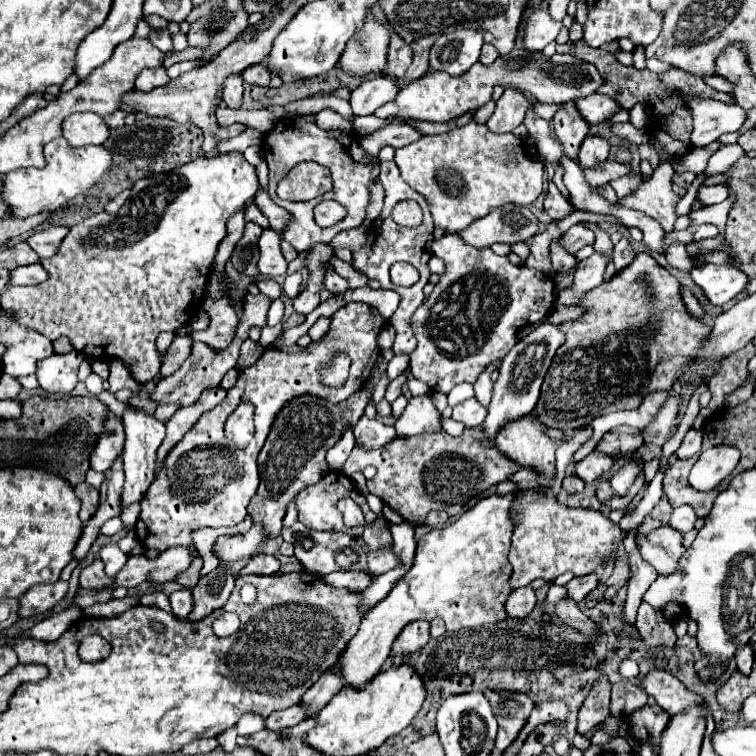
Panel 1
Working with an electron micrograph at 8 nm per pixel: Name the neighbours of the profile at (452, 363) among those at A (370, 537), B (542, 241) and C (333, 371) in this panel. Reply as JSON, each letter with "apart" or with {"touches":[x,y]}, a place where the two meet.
{"A":"apart","B":{"touches":[538,269]},"C":"apart"}

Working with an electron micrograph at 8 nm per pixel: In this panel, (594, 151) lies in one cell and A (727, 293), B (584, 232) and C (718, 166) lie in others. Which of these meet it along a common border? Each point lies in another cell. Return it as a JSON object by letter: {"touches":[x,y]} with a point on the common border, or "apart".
{"A":"apart","B":"apart","C":"apart"}

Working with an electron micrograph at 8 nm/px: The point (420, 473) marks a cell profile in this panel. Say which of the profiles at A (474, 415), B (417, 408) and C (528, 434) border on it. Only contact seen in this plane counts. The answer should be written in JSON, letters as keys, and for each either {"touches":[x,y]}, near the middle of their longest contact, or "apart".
{"A":{"touches":[473,427]},"B":{"touches":[419,434]},"C":{"touches":[508,457]}}

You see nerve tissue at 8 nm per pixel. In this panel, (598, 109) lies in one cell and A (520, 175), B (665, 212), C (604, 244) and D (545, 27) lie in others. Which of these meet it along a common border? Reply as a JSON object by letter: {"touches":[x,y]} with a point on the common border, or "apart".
{"A":"apart","B":"apart","C":"apart","D":"apart"}

